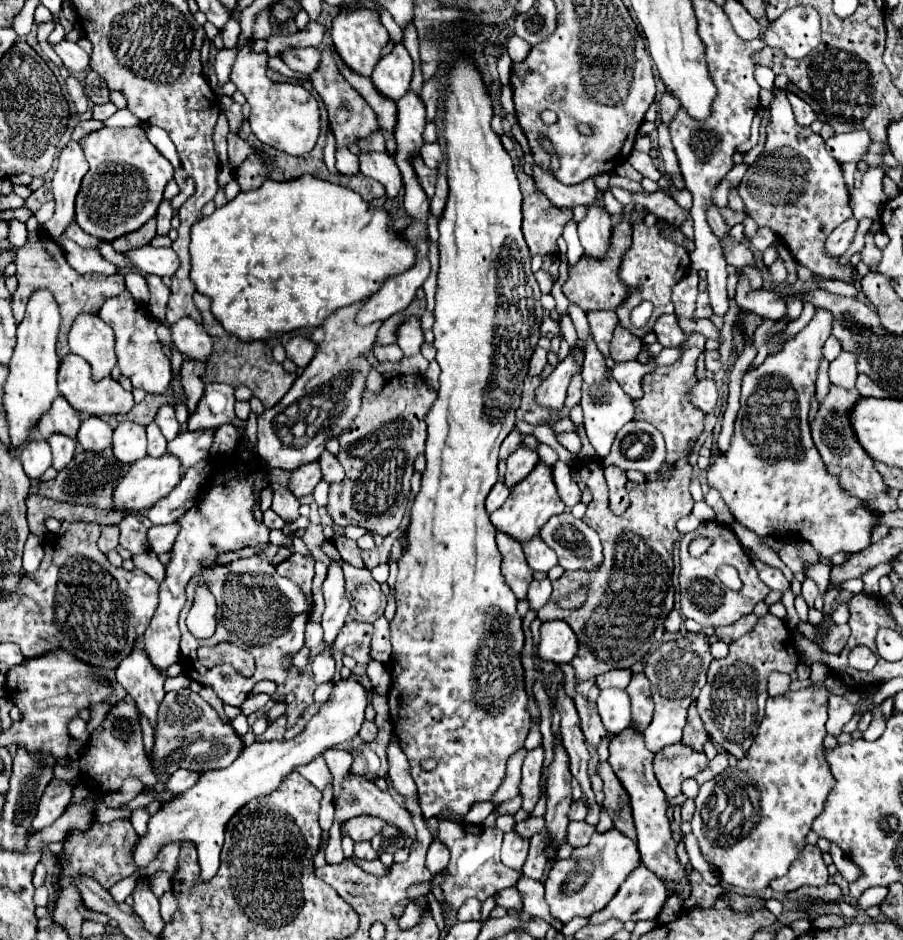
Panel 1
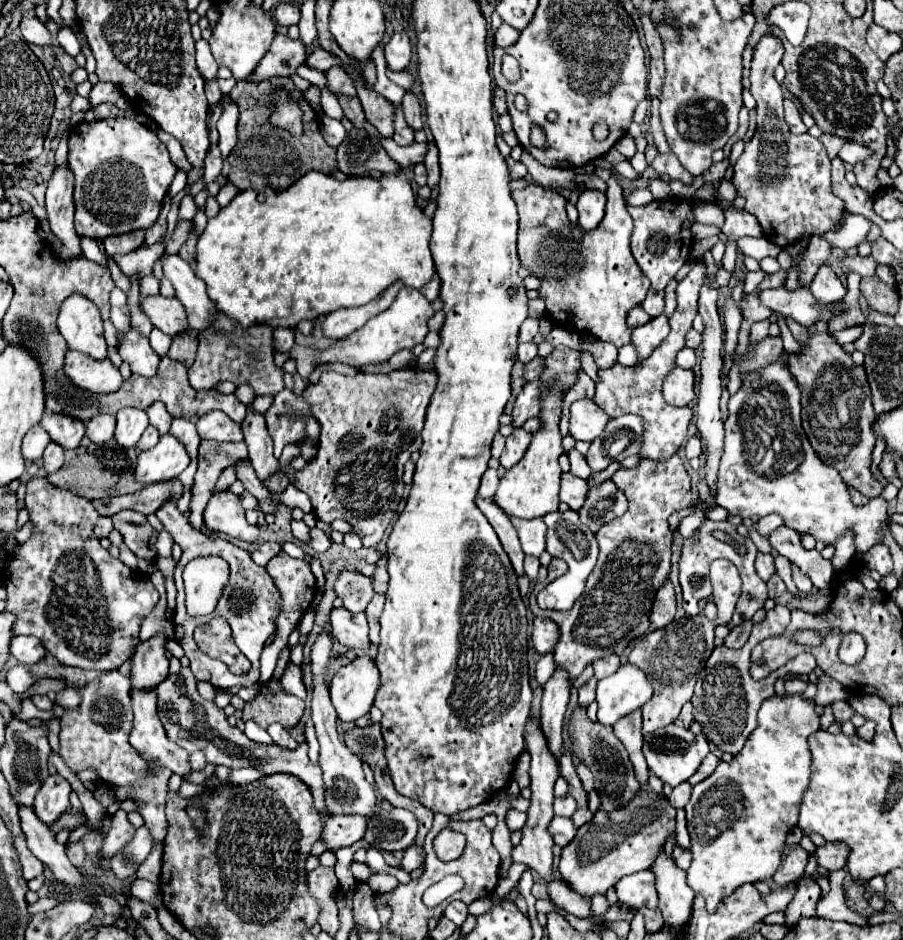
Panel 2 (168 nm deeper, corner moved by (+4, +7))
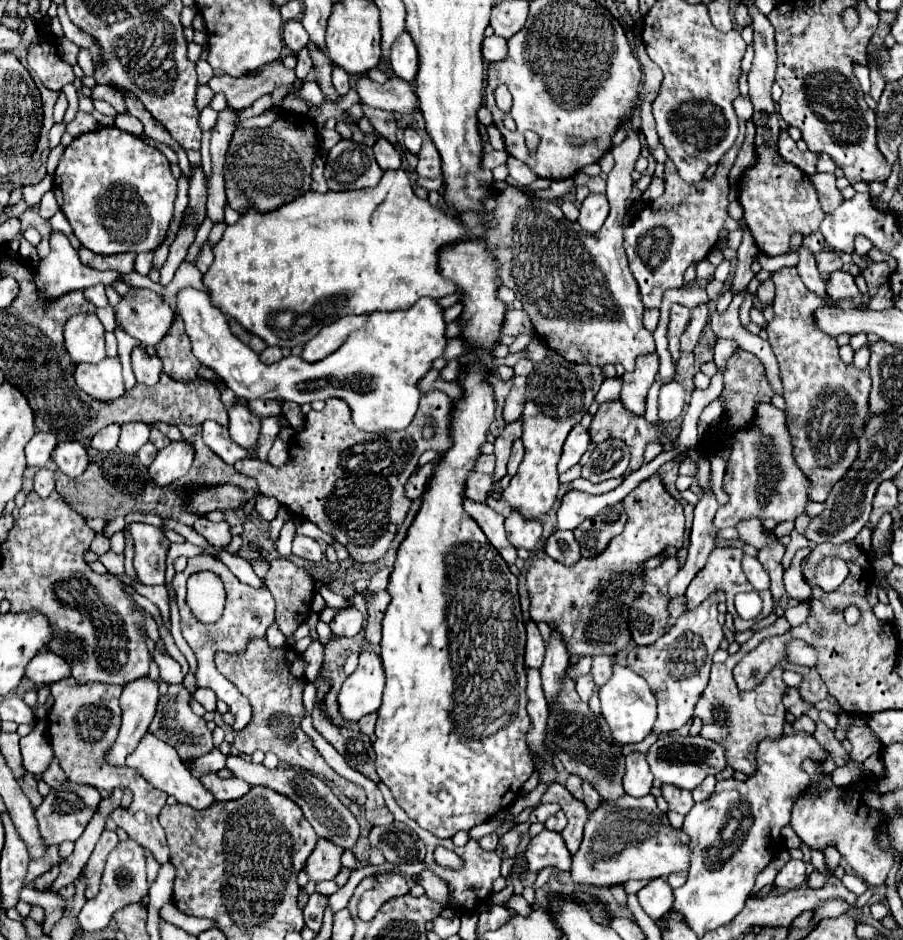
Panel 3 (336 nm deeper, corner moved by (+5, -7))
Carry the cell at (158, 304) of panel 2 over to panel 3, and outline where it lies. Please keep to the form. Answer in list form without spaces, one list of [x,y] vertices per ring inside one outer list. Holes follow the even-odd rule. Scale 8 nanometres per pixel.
[[[137,288],[117,306],[117,322],[137,340],[149,346],[157,346],[173,326],[173,308],[155,292]]]

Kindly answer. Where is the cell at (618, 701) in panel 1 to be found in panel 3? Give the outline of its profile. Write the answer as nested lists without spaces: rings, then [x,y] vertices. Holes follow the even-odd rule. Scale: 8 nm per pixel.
[[[613,666],[613,676],[609,678],[609,682],[599,688],[599,698],[601,698],[601,712],[603,718],[611,730],[613,740],[617,740],[619,744],[629,744],[629,742],[641,742],[653,728],[655,716],[657,716],[657,708],[655,708],[655,696],[649,690],[645,678],[641,678],[639,674],[631,672],[625,666]]]

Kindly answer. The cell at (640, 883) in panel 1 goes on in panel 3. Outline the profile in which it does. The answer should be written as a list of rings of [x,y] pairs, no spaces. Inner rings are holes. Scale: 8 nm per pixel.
[[[655,878],[647,886],[643,886],[637,892],[637,898],[641,908],[653,920],[659,920],[661,916],[665,916],[665,912],[669,912],[673,906],[673,890],[663,878]]]

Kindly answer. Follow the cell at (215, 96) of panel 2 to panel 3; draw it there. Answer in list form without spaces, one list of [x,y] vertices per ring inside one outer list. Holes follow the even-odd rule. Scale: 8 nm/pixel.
[[[205,106],[203,110],[201,110],[201,116],[199,116],[199,124],[201,124],[201,130],[211,130],[213,126],[215,126],[215,122],[217,122],[217,112],[211,108],[211,106]]]

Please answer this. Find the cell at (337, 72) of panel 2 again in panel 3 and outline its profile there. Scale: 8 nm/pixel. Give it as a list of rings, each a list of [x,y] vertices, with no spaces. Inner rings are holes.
[[[339,66],[333,68],[333,86],[341,96],[345,96],[349,92],[349,74],[343,72],[343,68],[339,68]]]

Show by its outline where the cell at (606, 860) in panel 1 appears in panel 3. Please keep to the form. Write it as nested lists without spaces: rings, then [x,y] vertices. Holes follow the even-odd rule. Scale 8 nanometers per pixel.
[[[647,794],[643,798],[623,796],[619,802],[605,804],[589,814],[589,822],[585,824],[585,834],[579,850],[573,854],[573,866],[569,870],[571,880],[575,884],[611,888],[625,884],[629,880],[653,880],[659,876],[669,876],[671,872],[681,872],[689,868],[689,840],[683,830],[673,830],[667,816],[657,808],[655,796]]]

